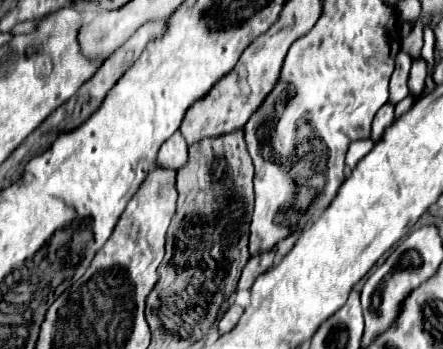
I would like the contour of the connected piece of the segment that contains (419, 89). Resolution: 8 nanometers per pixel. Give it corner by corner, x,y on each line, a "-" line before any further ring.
419,58
413,62
411,72
409,72
409,90
415,96
415,100
419,96
423,96
425,92
425,62

